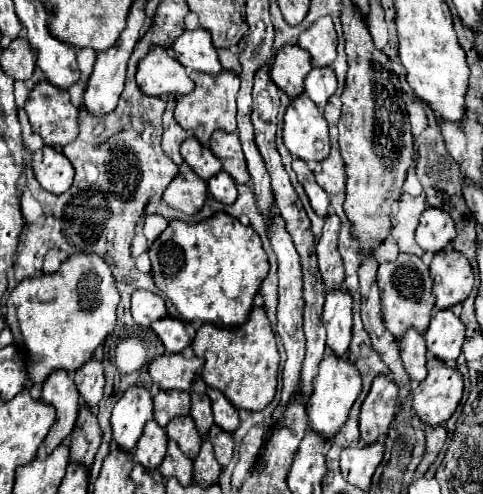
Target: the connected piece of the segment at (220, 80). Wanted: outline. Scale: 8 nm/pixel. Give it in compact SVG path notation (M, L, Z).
M194 71L190 73L190 77L194 81L194 91L176 101L174 119L178 121L178 125L196 135L202 145L208 145L208 139L216 129L222 129L226 133L236 131L236 95L240 89L240 77L232 71L222 71L214 77Z

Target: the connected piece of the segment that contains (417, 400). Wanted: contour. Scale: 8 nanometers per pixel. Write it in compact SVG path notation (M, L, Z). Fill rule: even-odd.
M430 359L426 369L426 379L412 391L412 409L420 421L434 427L446 423L454 415L462 399L464 381L456 367L438 359Z

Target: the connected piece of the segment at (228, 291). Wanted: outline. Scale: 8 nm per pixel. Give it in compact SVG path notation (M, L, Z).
M216 213L200 223L172 221L168 229L150 245L148 255L152 261L152 277L156 287L174 303L178 313L190 323L200 321L216 327L236 327L248 319L254 295L270 269L268 255L262 249L262 241L256 231L252 227L244 227L238 219L226 213Z

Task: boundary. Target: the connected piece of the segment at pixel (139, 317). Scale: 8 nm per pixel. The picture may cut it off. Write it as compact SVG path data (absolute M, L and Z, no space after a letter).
M136 291L132 293L132 317L138 325L148 327L160 317L166 317L164 299L150 291Z

